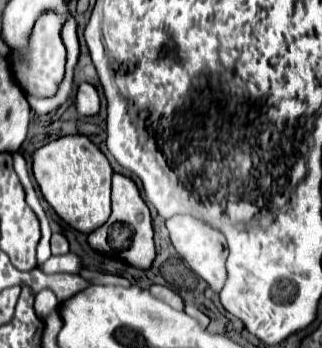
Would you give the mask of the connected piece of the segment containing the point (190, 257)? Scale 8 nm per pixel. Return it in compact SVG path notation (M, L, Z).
M174 215L166 221L166 227L170 231L170 241L178 255L188 263L188 267L202 277L214 293L220 293L226 281L226 257L228 257L228 245L220 231L214 231L206 223L190 217L190 215Z

